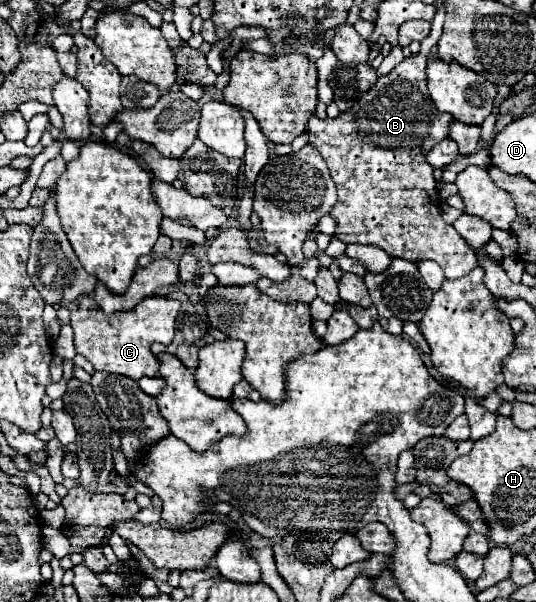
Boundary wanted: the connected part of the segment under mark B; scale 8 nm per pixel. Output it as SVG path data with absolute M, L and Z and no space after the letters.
M432 24L430 38L422 42L420 54L404 58L390 74L378 78L378 82L360 98L360 102L350 112L340 114L340 118L320 120L318 116L312 116L306 126L306 134L310 136L310 144L318 148L326 160L338 190L338 202L330 212L338 222L338 240L346 244L374 244L390 252L390 256L410 262L434 260L442 266L446 278L462 278L476 268L476 252L470 252L458 232L440 218L440 194L432 176L432 168L426 164L426 154L448 136L448 124L452 122L450 114L438 112L426 86L426 56L440 40L440 34L442 24Z

